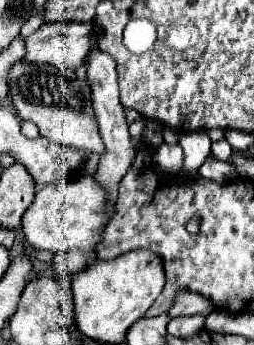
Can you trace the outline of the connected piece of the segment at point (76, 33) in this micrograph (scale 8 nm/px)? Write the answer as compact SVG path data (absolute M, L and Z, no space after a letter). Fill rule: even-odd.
M44 23L26 41L26 63L50 63L62 69L84 65L88 49L94 47L92 25L80 23Z

